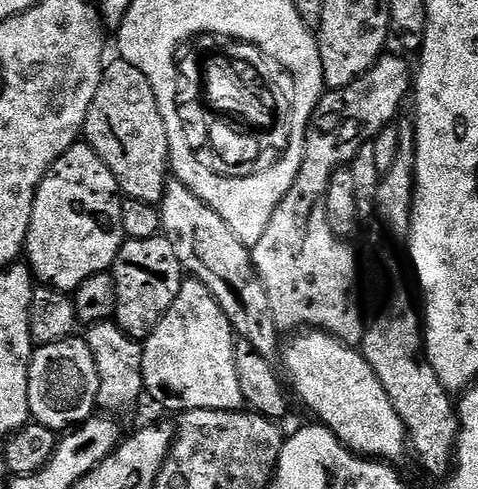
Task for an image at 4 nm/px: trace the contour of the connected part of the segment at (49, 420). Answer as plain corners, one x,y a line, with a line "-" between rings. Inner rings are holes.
71,337
56,341
52,345
38,345
30,357
28,373
28,405
33,422
52,429
55,433
66,433
77,428
95,414
100,393
100,377
96,373
96,361
92,349
88,349
85,338

